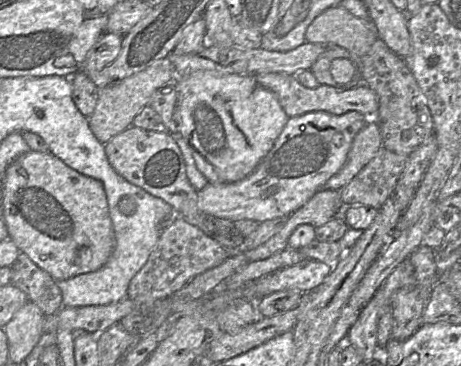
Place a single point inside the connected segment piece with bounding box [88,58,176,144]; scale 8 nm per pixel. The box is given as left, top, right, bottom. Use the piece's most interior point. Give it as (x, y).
(118, 104)

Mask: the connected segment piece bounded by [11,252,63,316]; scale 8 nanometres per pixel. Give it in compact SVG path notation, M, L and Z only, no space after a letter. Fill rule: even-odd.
M19 253L11 270L11 284L22 290L28 301L35 303L45 316L62 308L63 299L57 282L25 253Z

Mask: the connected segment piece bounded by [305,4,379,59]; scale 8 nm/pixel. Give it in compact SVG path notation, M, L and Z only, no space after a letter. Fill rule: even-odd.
M340 4L318 15L306 30L306 42L340 46L361 59L379 35L371 20L363 20Z

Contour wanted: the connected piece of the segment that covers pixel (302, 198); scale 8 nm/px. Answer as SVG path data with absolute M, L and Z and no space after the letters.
M314 111L289 117L274 146L251 174L233 183L208 182L203 189L197 191L199 208L207 214L232 222L254 220L261 223L278 217L289 217L304 206L315 193L324 187L329 178L342 168L355 135L366 125L368 119L357 111L349 111L342 115Z

